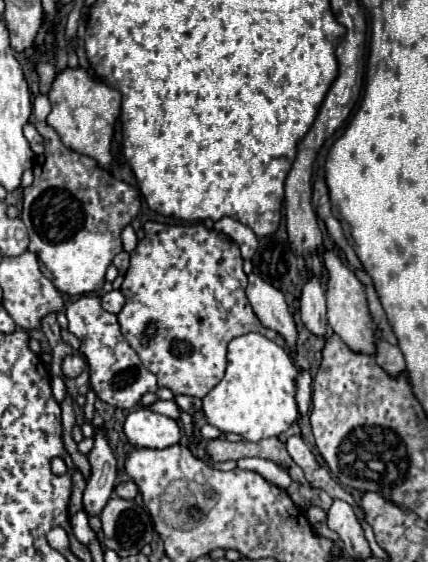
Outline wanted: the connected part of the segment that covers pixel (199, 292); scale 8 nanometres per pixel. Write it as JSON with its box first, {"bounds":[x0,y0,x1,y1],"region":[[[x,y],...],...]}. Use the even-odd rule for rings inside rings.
{"bounds":[117,223,277,397],"region":[[[145,223],[145,237],[139,241],[131,253],[131,265],[125,273],[121,293],[127,303],[117,315],[121,331],[135,353],[141,357],[143,365],[157,375],[159,387],[171,389],[175,395],[205,397],[225,375],[227,367],[227,345],[233,337],[245,333],[261,333],[271,341],[277,339],[277,333],[263,327],[257,319],[247,295],[247,275],[243,273],[243,257],[225,233],[207,229],[203,223],[191,225],[169,225],[169,223]],[[155,323],[155,335],[143,345],[141,339],[147,333],[147,325]]]}

